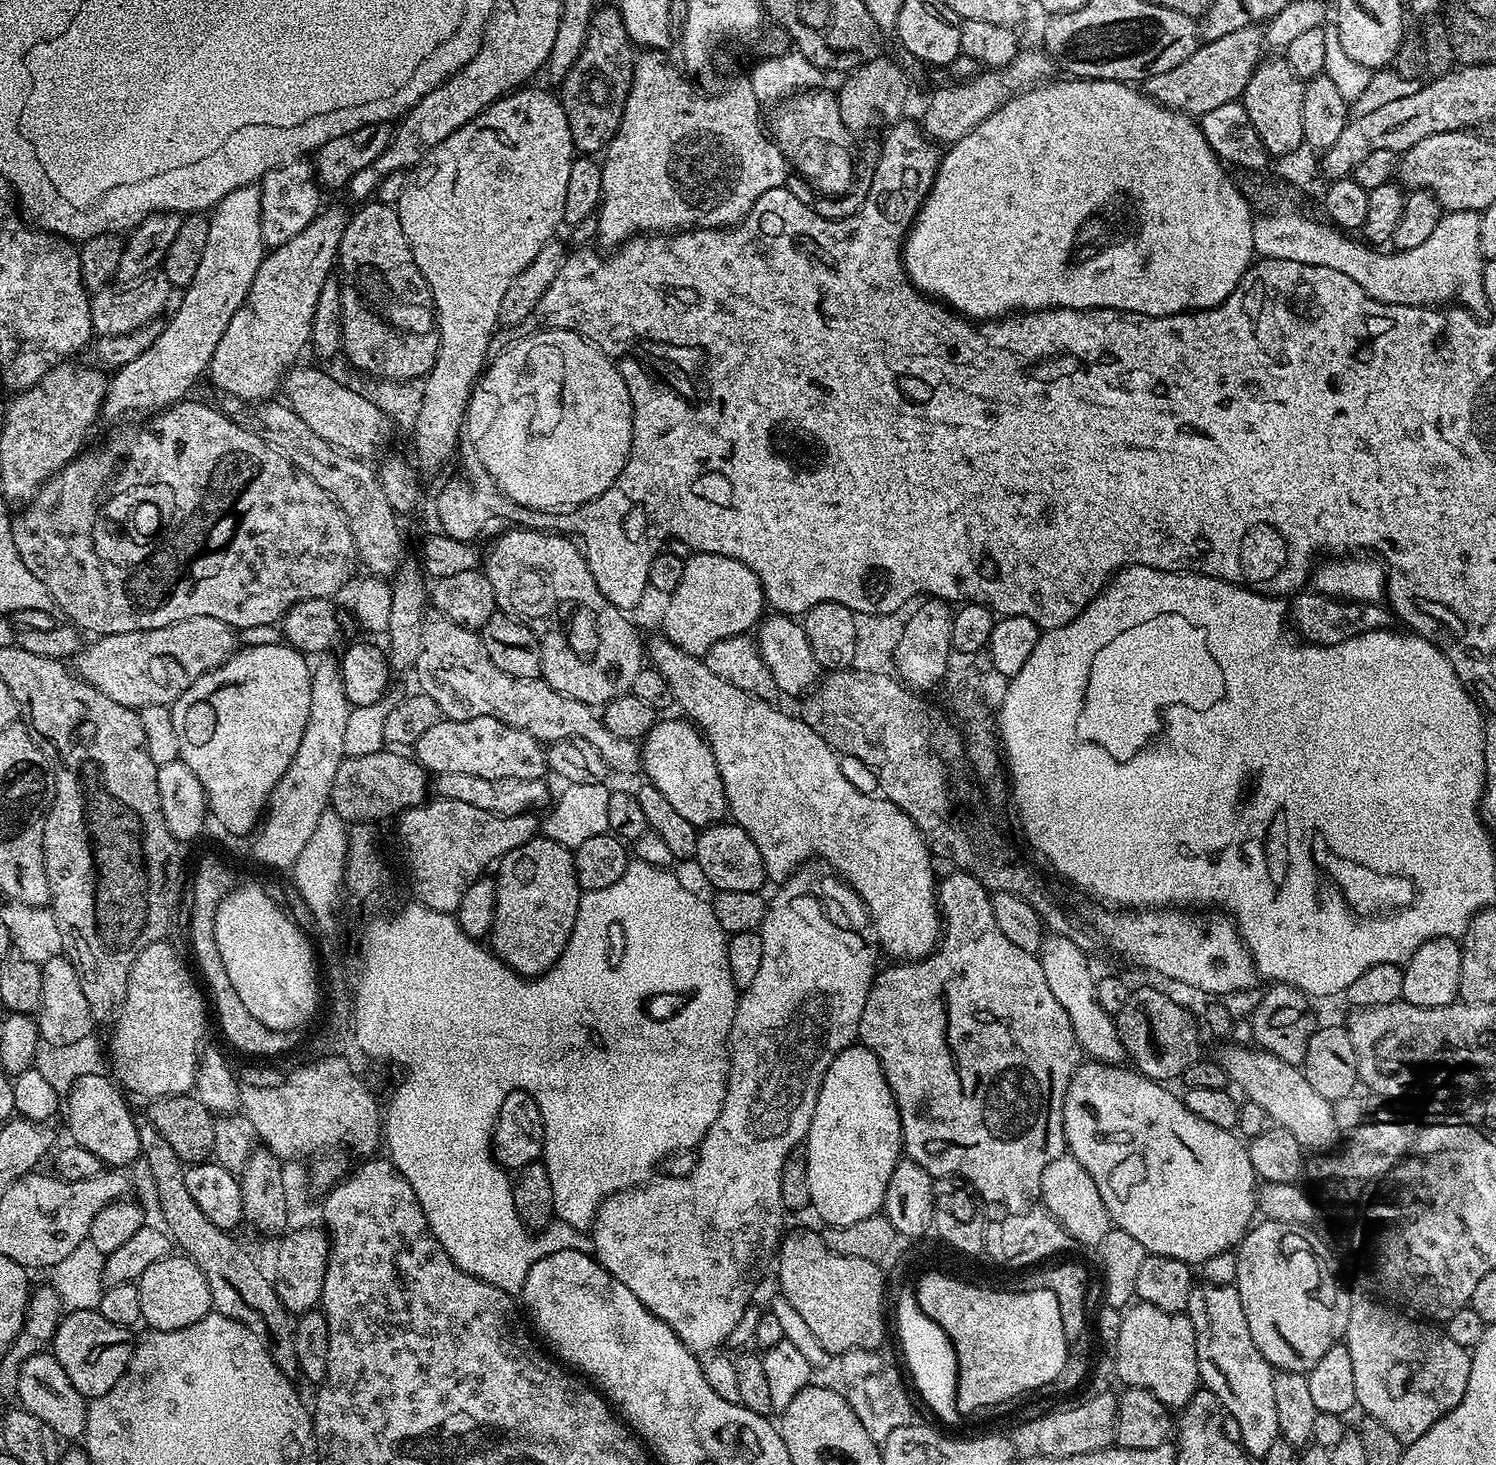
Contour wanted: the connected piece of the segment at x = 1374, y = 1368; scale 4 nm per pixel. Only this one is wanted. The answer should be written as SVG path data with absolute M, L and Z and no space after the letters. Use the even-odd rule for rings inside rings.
M1366 1297L1353 1299L1350 1316L1347 1319L1347 1330L1345 1332L1344 1343L1347 1349L1350 1350L1350 1358L1353 1359L1353 1371L1354 1371L1354 1388L1356 1403L1359 1409L1367 1416L1372 1416L1376 1420L1382 1422L1388 1430L1392 1430L1395 1437L1398 1438L1400 1444L1405 1446L1413 1444L1418 1438L1422 1436L1438 1420L1440 1417L1444 1417L1446 1413L1454 1408L1461 1401L1462 1394L1465 1393L1466 1383L1469 1381L1470 1366L1472 1365L1471 1353L1469 1349L1459 1346L1458 1342L1454 1342L1450 1338L1448 1332L1439 1325L1419 1320L1381 1301Z

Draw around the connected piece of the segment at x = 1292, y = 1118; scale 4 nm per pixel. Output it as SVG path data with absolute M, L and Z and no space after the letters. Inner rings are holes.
M1228 1042L1218 1055L1218 1061L1228 1075L1229 1081L1240 1087L1239 1095L1244 1100L1258 1102L1270 1114L1273 1125L1290 1130L1305 1150L1328 1150L1336 1140L1336 1112L1333 1101L1322 1098L1314 1086L1306 1082L1303 1071L1290 1062L1282 1062L1274 1054L1256 1046Z

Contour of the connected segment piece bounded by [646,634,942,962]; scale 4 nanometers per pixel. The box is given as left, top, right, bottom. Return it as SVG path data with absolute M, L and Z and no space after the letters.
M656 634L652 641L647 641L646 656L650 661L651 667L658 669L662 674L662 678L666 678L666 682L672 691L672 699L675 707L681 708L683 715L687 717L691 723L695 724L704 734L709 746L714 754L714 762L718 762L718 774L722 774L722 786L726 790L726 798L728 799L728 811L731 819L735 823L742 826L742 830L746 830L746 834L750 834L750 838L754 838L754 846L758 846L758 854L762 854L762 862L764 863L764 875L767 879L783 882L789 880L801 864L809 863L813 858L819 858L829 868L835 870L843 879L858 893L862 898L862 902L868 907L868 915L870 917L871 927L876 927L876 936L880 939L879 947L889 952L896 962L907 962L910 960L920 960L924 956L928 956L936 948L940 942L942 935L942 913L938 907L938 875L932 869L934 857L928 848L924 836L916 829L914 822L902 810L898 810L898 806L894 806L883 796L873 794L867 796L860 788L852 785L850 777L844 773L844 768L840 765L841 757L835 748L827 744L820 735L814 731L803 719L787 716L780 708L772 708L769 701L751 696L746 690L738 690L738 686L734 686L730 682L726 682L722 678L718 678L718 674L714 674L714 670L706 667L703 659L699 656L692 656L689 652L684 652L678 646L674 646L674 642L670 642L662 634Z

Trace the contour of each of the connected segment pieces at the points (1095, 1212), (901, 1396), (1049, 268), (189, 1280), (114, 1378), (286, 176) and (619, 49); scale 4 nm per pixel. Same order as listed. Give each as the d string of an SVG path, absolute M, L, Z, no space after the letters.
M1071 1154L1054 1158L1054 1162L1050 1162L1046 1170L1042 1170L1040 1200L1048 1207L1045 1208L1047 1215L1052 1216L1077 1245L1098 1246L1114 1227L1106 1210L1106 1202L1102 1202L1102 1194L1098 1194L1098 1186L1094 1186L1094 1178L1086 1174L1086 1166L1082 1166L1082 1162L1078 1162L1078 1158Z
M851 1348L839 1357L844 1397L850 1402L854 1414L858 1414L858 1422L862 1422L866 1434L870 1434L870 1438L877 1442L883 1442L887 1436L894 1434L894 1430L898 1430L898 1426L906 1426L914 1420L905 1377L902 1372L900 1377L899 1370L880 1354L870 1348Z
M1083 78L1053 79L1051 82L1041 82L1033 87L1025 88L1024 91L1013 96L1011 100L1004 103L998 111L990 114L986 122L982 122L966 138L956 141L943 153L939 168L935 169L932 177L932 188L925 196L916 221L909 228L907 236L904 237L904 270L908 274L913 286L921 294L947 306L951 311L973 321L973 322L995 322L1009 314L1019 313L1021 310L1039 310L1041 308L1106 308L1115 310L1121 314L1126 312L1137 312L1140 316L1173 316L1179 312L1190 312L1201 308L1213 308L1218 306L1238 286L1238 282L1246 274L1254 260L1252 246L1252 224L1254 221L1254 209L1248 199L1241 194L1239 183L1228 177L1229 169L1222 163L1220 157L1214 154L1214 150L1206 142L1199 123L1193 117L1175 112L1173 108L1164 108L1156 100L1144 95L1143 91L1136 92L1131 83L1119 80L1085 80Z
M169 1254L154 1262L154 1266L142 1270L138 1287L142 1302L141 1321L145 1325L148 1323L147 1327L154 1332L182 1330L186 1326L194 1326L194 1322L213 1311L206 1274L202 1274L195 1262L183 1254Z
M78 1309L61 1315L50 1351L62 1370L66 1370L70 1382L74 1382L78 1394L85 1398L101 1396L114 1386L114 1382L118 1382L118 1378L122 1378L126 1366L130 1366L130 1358L136 1349L132 1334L132 1328L110 1322L99 1310Z
M307 159L291 160L281 168L270 170L259 181L258 187L262 194L262 238L269 249L282 246L294 238L294 234L302 234L306 226L321 211L320 192L313 165Z
M612 6L597 7L583 36L584 45L579 45L577 58L563 78L564 89L559 89L558 95L570 122L573 149L580 154L600 154L615 138L622 122L636 69L636 60L632 56L634 45L619 11Z

